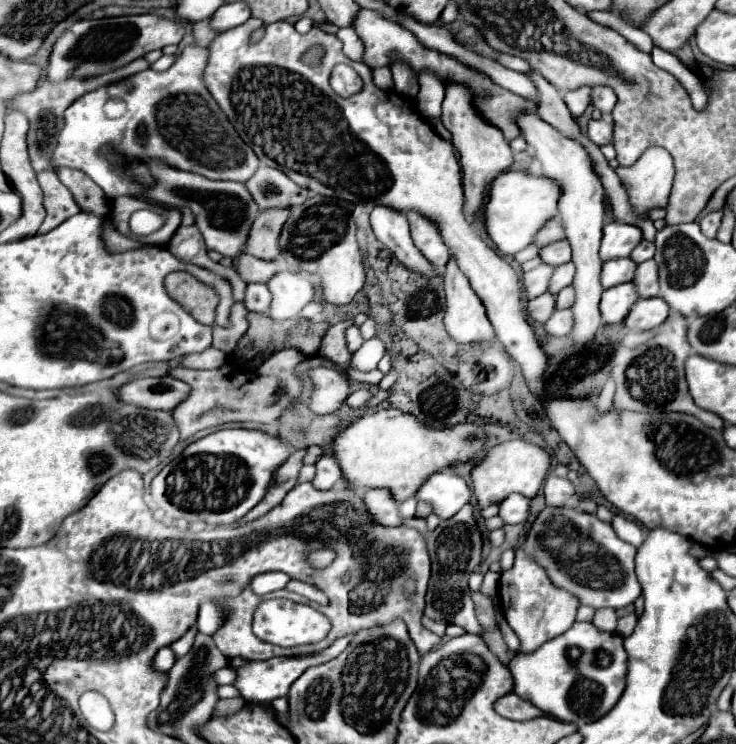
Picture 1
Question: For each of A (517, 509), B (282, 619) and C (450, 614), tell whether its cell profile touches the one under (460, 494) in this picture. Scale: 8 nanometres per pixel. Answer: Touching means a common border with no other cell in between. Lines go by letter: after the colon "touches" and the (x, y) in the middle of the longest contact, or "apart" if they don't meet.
A: apart
B: apart
C: touches (456, 512)

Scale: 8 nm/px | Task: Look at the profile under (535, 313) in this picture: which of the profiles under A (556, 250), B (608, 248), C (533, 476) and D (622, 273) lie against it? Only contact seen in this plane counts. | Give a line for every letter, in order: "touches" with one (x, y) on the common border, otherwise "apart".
A: apart
B: apart
C: apart
D: apart

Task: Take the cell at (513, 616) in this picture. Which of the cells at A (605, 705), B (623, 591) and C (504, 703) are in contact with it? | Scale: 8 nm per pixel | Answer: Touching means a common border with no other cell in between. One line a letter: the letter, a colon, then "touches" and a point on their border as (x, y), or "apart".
A: touches (548, 640)
B: touches (548, 576)
C: apart

